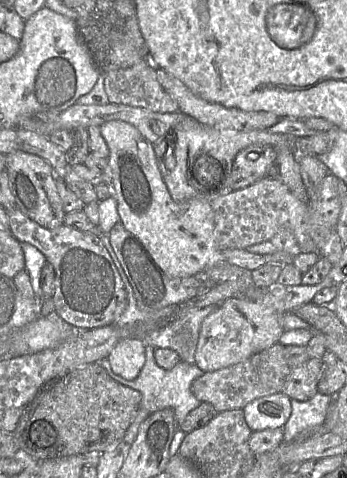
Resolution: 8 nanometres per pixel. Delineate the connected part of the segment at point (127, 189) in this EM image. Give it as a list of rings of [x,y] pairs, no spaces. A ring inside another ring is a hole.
[[[111,120],[101,125],[100,131],[109,149],[108,162],[120,222],[143,244],[158,267],[172,277],[190,277],[225,263],[215,238],[210,201],[199,198],[174,201],[163,180],[152,143],[132,124]]]

